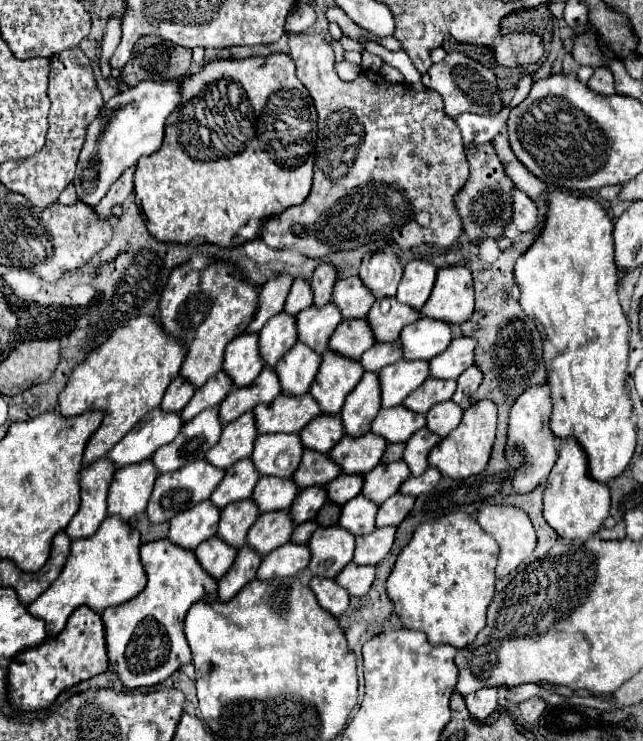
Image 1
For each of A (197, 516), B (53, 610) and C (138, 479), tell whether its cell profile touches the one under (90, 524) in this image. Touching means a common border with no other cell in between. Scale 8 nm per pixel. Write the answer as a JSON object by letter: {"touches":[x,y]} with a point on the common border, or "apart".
{"A":"apart","B":{"touches":[93,533]},"C":{"touches":[107,493]}}

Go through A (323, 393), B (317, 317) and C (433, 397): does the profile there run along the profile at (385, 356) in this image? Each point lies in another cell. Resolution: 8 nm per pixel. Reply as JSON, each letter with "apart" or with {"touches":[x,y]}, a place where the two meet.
{"A":{"touches":[361,367]},"B":"apart","C":"apart"}

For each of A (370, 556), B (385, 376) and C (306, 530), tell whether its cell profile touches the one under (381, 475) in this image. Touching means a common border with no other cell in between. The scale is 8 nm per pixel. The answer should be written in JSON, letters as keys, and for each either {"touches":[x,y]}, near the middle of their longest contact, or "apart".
{"A":"apart","B":"apart","C":"apart"}

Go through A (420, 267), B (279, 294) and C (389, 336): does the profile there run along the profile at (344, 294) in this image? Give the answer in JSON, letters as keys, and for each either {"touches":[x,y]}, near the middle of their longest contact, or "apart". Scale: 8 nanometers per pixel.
{"A":"apart","B":"apart","C":{"touches":[370,308]}}

